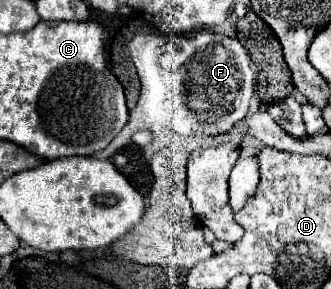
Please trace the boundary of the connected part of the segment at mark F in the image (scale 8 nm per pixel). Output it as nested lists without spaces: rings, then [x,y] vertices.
[[[197,32],[187,36],[137,34],[129,42],[129,52],[141,80],[139,100],[131,116],[141,116],[141,130],[167,128],[179,136],[219,136],[227,134],[245,118],[253,94],[253,70],[249,68],[249,54],[239,40],[213,32]]]

